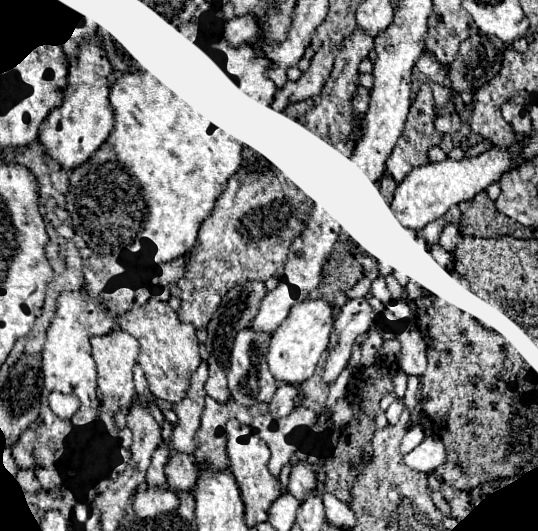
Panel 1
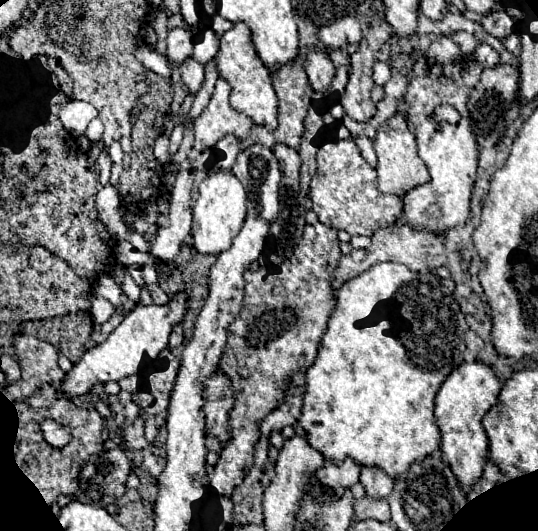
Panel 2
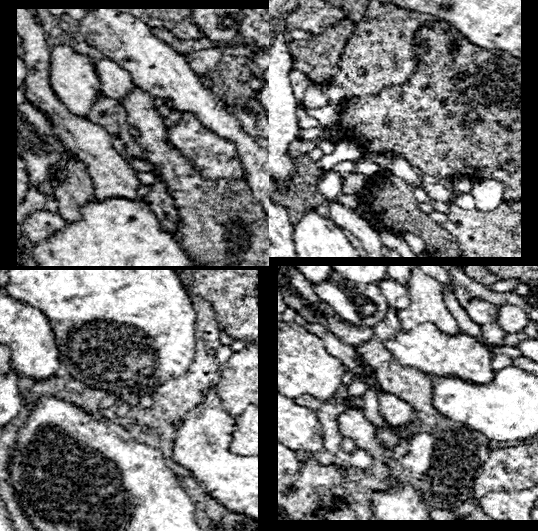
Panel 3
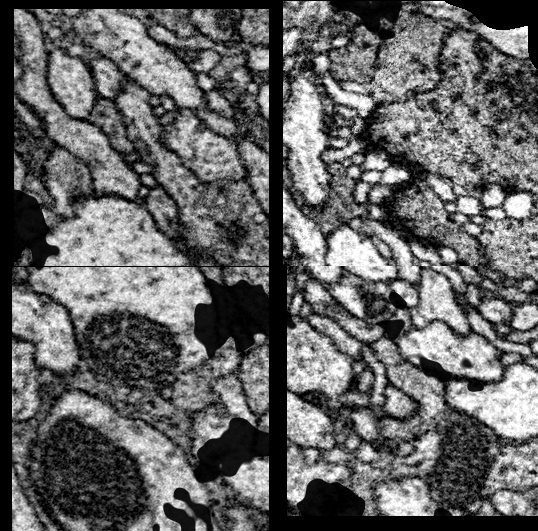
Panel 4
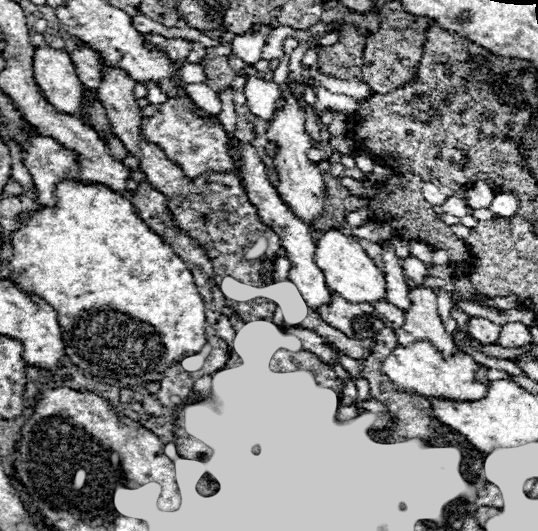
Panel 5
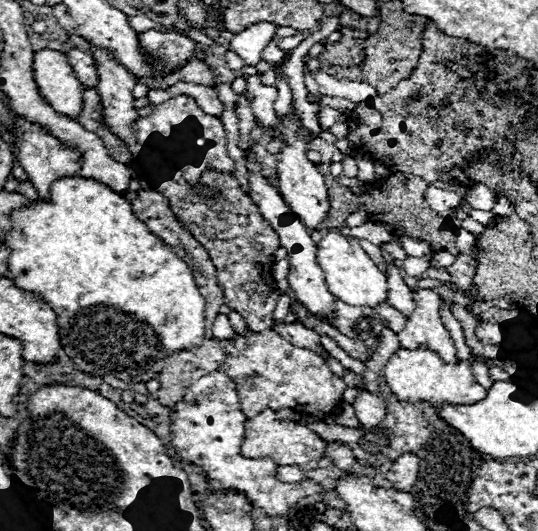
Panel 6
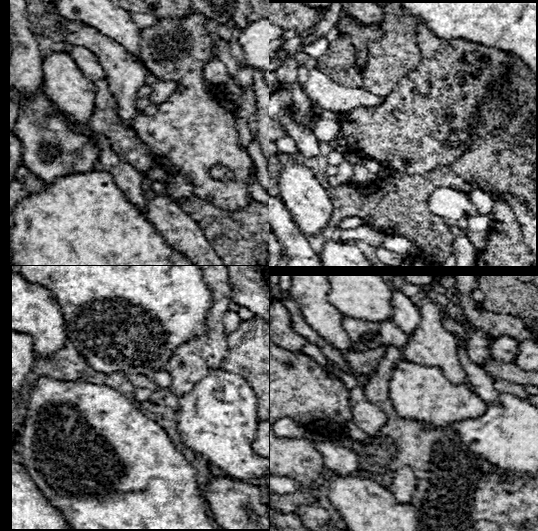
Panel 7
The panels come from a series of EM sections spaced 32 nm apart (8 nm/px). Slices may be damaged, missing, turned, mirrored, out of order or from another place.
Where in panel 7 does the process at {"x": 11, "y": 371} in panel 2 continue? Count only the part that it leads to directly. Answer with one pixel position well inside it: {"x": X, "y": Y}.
{"x": 365, "y": 11}

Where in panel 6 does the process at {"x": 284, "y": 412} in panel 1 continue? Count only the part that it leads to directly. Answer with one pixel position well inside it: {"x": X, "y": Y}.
{"x": 394, "y": 321}

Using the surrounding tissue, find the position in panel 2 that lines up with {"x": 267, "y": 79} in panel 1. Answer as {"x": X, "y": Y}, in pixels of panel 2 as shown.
{"x": 311, "y": 427}

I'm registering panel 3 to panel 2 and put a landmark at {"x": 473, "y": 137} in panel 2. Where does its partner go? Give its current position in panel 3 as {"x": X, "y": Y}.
{"x": 237, "y": 510}

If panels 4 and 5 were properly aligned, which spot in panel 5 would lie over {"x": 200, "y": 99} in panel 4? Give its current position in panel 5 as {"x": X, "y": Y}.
{"x": 186, "y": 91}

